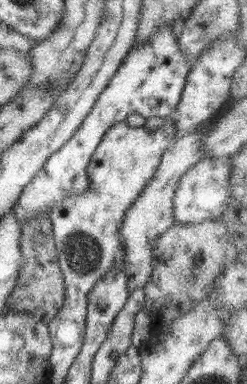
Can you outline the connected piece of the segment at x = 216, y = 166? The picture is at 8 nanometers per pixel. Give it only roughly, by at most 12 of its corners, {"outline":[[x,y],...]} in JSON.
{"outline":[[230,157],[179,179],[177,224],[213,225],[230,201]]}

